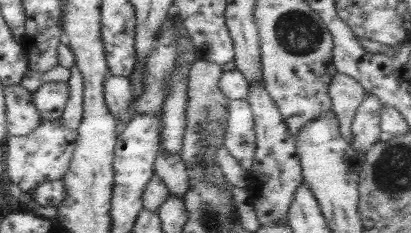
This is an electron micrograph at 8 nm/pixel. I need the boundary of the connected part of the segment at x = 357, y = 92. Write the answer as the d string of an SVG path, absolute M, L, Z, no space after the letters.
M337 74L329 86L331 109L340 124L339 133L350 143L353 138L351 125L360 102L364 100L364 94L365 90L358 81L348 75Z

